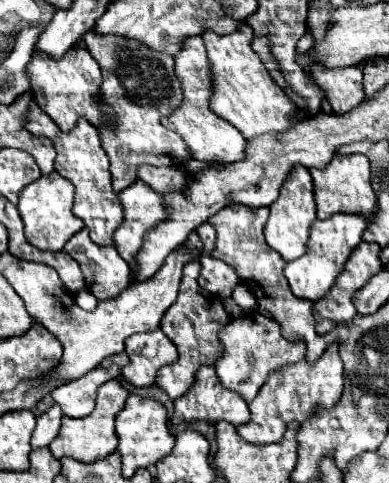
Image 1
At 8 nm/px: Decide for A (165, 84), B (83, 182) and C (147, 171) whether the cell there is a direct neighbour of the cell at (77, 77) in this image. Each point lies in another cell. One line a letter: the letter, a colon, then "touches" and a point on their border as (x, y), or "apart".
A: touches (100, 83)
B: touches (57, 124)
C: apart

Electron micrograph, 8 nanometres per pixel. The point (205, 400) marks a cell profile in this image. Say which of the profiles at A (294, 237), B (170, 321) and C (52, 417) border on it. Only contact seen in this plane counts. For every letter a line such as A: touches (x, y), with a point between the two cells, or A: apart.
A: apart
B: touches (194, 378)
C: apart

